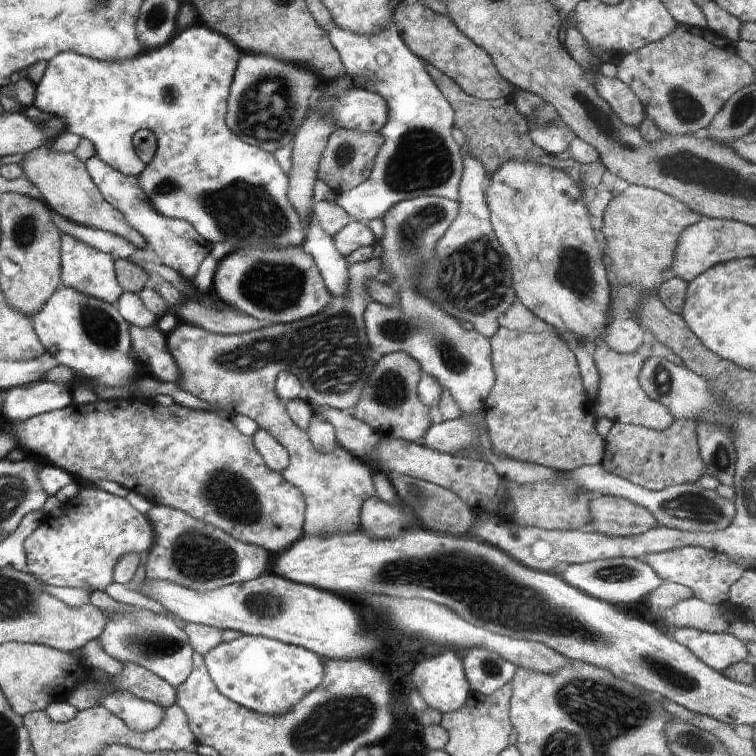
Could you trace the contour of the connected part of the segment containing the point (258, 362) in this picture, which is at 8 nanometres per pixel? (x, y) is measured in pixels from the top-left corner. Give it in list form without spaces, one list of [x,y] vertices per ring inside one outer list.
[[[382,258],[368,259],[349,266],[348,288],[344,296],[332,296],[328,306],[310,318],[303,318],[289,323],[266,324],[260,330],[246,332],[246,334],[216,334],[208,332],[204,328],[198,328],[194,324],[179,322],[168,334],[166,344],[168,352],[172,354],[172,360],[176,368],[180,370],[180,380],[176,386],[196,398],[208,402],[214,410],[224,412],[232,419],[238,415],[248,416],[258,423],[259,428],[264,428],[276,442],[279,442],[288,450],[289,462],[284,468],[282,476],[288,484],[294,484],[305,502],[305,522],[303,523],[303,535],[332,535],[333,533],[356,533],[361,531],[361,508],[365,500],[375,496],[373,467],[354,454],[348,452],[342,446],[336,446],[330,454],[320,454],[314,450],[306,430],[300,430],[288,416],[285,404],[275,392],[275,380],[280,372],[288,370],[298,378],[304,387],[303,397],[314,408],[331,407],[350,409],[358,404],[364,384],[368,382],[372,369],[380,360],[380,353],[375,352],[368,344],[366,328],[364,328],[363,312],[368,302],[371,302],[366,292],[366,280],[378,280],[382,284],[390,284],[396,291],[396,282],[388,278],[388,274],[380,272]]]

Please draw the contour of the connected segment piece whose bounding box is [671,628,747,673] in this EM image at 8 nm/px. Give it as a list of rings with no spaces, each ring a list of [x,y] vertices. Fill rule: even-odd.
[[[674,628],[671,636],[678,644],[686,646],[698,660],[720,673],[728,666],[744,661],[747,655],[744,642],[730,633]]]

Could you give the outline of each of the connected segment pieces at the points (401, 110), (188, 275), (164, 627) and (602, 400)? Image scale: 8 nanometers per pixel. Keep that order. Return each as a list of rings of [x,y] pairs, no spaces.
[[[332,22],[330,28],[326,28],[325,31],[326,34],[329,34],[330,42],[338,51],[347,74],[354,74],[356,78],[360,78],[362,89],[384,96],[384,100],[388,104],[388,120],[382,126],[382,130],[379,130],[384,138],[384,144],[378,148],[378,154],[374,158],[368,180],[348,192],[337,194],[332,202],[342,206],[342,210],[346,210],[346,214],[352,216],[354,220],[366,224],[374,218],[382,218],[394,204],[398,204],[400,201],[430,195],[453,201],[458,200],[464,164],[461,148],[452,136],[452,129],[455,127],[454,109],[444,98],[434,79],[426,72],[423,62],[410,52],[395,28],[382,28],[370,36],[366,36],[366,34],[360,36],[360,34],[344,30]]]
[[[95,155],[89,160],[84,162],[86,171],[90,176],[92,182],[97,187],[101,196],[109,203],[114,206],[116,210],[120,210],[126,218],[126,222],[136,228],[140,234],[146,239],[146,242],[154,248],[154,252],[160,256],[162,264],[168,268],[172,268],[174,272],[178,272],[184,280],[188,280],[190,284],[194,284],[194,276],[198,272],[198,266],[202,264],[202,261],[212,249],[212,244],[206,242],[202,238],[190,222],[183,220],[176,220],[173,218],[166,218],[162,214],[158,214],[152,206],[152,202],[146,198],[146,194],[140,190],[138,186],[137,176],[128,176],[114,170],[100,161]]]
[[[94,591],[90,596],[90,603],[107,615],[105,630],[98,638],[106,654],[123,664],[129,661],[145,667],[174,688],[188,679],[193,670],[193,649],[184,630],[171,619],[155,615],[138,606],[118,603],[104,591]]]
[[[648,338],[643,341],[642,346],[636,348],[634,354],[618,354],[618,352],[610,350],[608,344],[604,344],[604,342],[596,344],[593,356],[600,378],[593,397],[595,416],[598,419],[608,417],[613,423],[632,424],[654,430],[664,430],[675,421],[670,410],[666,406],[662,406],[660,402],[652,400],[638,384],[638,372],[640,372],[644,360],[652,353],[649,341]]]

